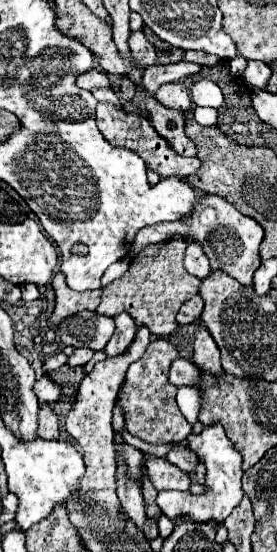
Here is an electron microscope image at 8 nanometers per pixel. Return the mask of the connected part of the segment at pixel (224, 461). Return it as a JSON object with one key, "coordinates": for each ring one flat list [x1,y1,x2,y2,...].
{"coordinates":[[219,422,207,424,199,436,189,436,187,438,191,450,197,450,197,456,201,462,207,466,207,494,195,496,191,492,173,492,173,490,163,490,157,494,157,504,163,510,165,516,169,516,173,522,179,516,189,516,191,520,205,522,205,520,217,520,223,522,233,509,240,503,244,496,242,488,242,456,241,452,233,446,233,442,227,438,223,426]]}

